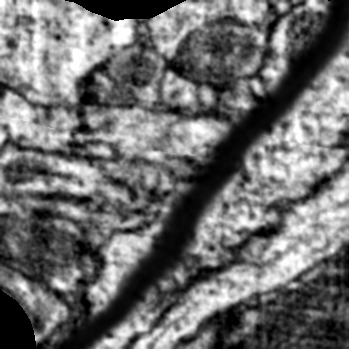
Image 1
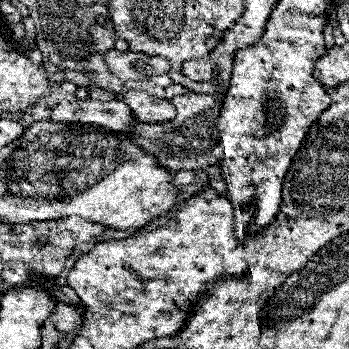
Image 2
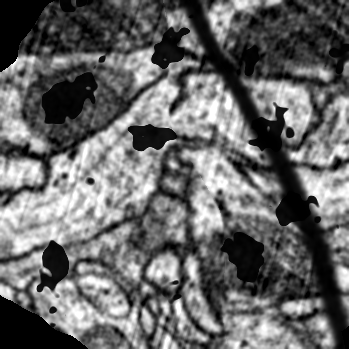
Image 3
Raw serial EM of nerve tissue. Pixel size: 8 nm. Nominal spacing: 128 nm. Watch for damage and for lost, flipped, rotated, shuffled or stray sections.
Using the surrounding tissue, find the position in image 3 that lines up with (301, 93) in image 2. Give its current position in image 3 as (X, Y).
(53, 179)

